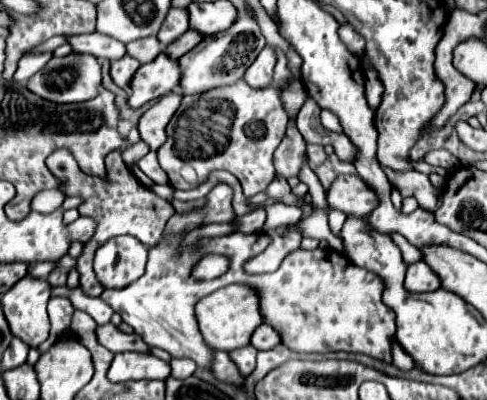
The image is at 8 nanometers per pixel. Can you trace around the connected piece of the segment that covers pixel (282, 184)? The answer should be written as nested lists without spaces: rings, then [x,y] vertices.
[[[276,175],[273,181],[267,188],[267,194],[269,198],[279,199],[282,203],[287,205],[294,205],[300,207],[302,205],[308,205],[313,208],[312,202],[301,201],[291,193],[291,189],[288,186],[288,182],[284,177]]]

